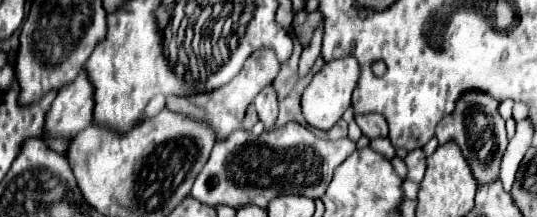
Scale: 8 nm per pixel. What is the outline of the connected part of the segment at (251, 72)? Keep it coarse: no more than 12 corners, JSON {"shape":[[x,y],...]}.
{"shape":[[271,49],[251,53],[241,73],[215,91],[169,97],[167,109],[215,129],[243,125],[255,95],[275,79]]}

